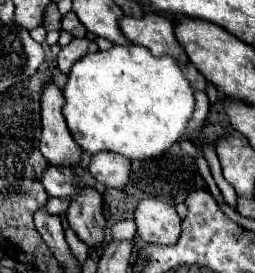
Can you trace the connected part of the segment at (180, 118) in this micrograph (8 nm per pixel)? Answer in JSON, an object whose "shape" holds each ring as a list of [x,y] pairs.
{"shape":[[[130,45],[130,47],[112,47],[108,51],[96,51],[96,53],[90,53],[90,55],[84,55],[78,63],[74,63],[74,67],[70,69],[68,73],[68,81],[62,89],[62,95],[64,95],[64,117],[66,117],[66,123],[68,123],[68,129],[74,137],[74,141],[84,149],[84,151],[90,151],[90,153],[100,153],[100,151],[112,151],[112,153],[120,153],[128,159],[148,159],[148,157],[158,157],[162,155],[170,145],[174,145],[180,137],[184,137],[184,131],[186,131],[186,125],[194,113],[194,91],[188,83],[188,79],[184,77],[184,73],[180,71],[180,67],[176,65],[174,59],[170,59],[168,55],[166,57],[154,57],[150,51],[146,51],[146,47],[140,47],[140,45]]]}

